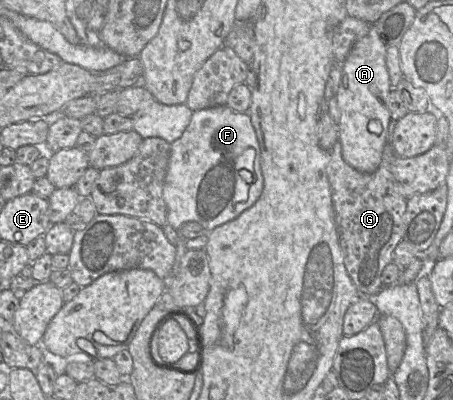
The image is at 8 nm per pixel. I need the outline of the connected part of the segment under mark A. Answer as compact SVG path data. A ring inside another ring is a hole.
M372 24L368 33L354 44L343 63L342 78L336 93L343 158L363 173L375 172L380 166L392 120L387 107L387 98L393 89L386 64L387 48Z

